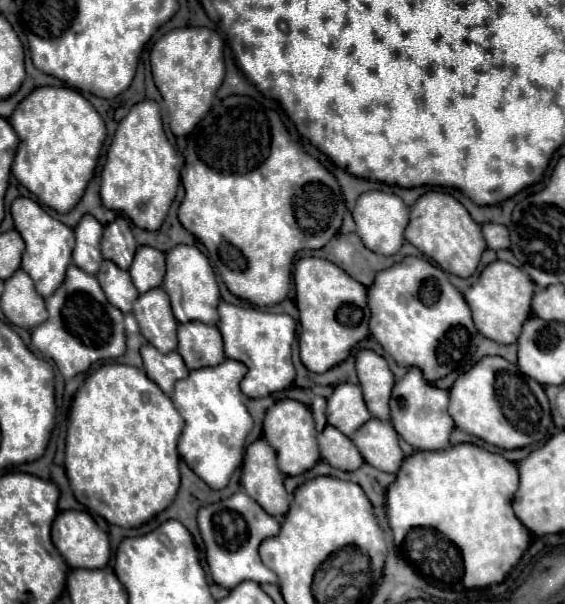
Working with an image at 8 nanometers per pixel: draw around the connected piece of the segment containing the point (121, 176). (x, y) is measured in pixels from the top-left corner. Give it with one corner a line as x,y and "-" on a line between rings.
142,100
130,108
128,116
116,128
102,170
102,204
126,214
138,228
158,230
178,192
182,164
182,154
176,152
164,134
158,104

